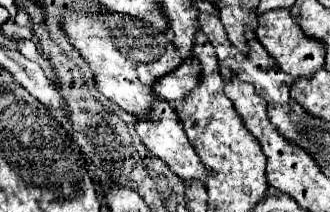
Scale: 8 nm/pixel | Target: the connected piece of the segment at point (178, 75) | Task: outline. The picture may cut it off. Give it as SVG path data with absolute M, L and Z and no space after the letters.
M184 62L184 64L180 64L180 68L174 68L172 72L158 78L158 82L154 84L152 90L158 98L172 102L178 96L188 94L188 90L192 90L192 86L196 86L196 82L200 82L198 72L188 68L188 62Z

